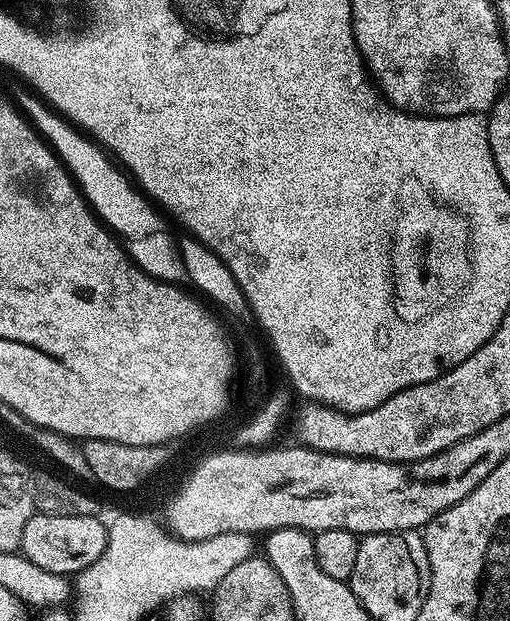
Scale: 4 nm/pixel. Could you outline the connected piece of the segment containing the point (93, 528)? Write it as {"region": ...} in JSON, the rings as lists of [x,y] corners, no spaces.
{"region":[[[34,513],[25,524],[19,550],[26,558],[33,560],[37,568],[45,568],[45,572],[64,576],[80,574],[103,551],[103,544],[107,540],[107,526],[99,521],[98,517],[91,516],[47,516]]]}

